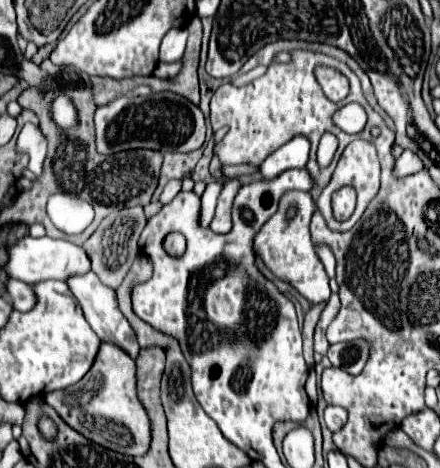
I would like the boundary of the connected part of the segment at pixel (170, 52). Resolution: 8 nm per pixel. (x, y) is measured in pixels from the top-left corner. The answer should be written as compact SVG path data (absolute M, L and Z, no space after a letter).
M172 29L164 35L160 45L160 59L180 59L186 47L186 29Z

